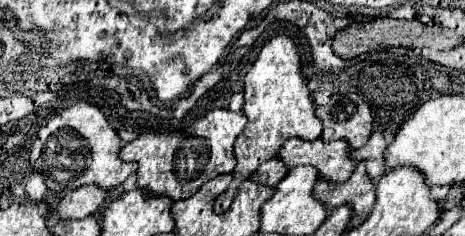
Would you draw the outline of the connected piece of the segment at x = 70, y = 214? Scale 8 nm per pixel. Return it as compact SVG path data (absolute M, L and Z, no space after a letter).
M82 186L78 190L64 194L54 214L60 220L80 220L92 216L100 206L104 206L104 200L106 200L106 190L98 186Z

